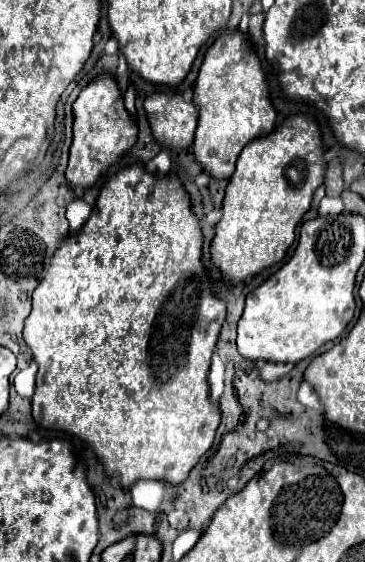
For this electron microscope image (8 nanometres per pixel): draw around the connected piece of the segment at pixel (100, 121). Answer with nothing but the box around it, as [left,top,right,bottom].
[66,75,138,189]

